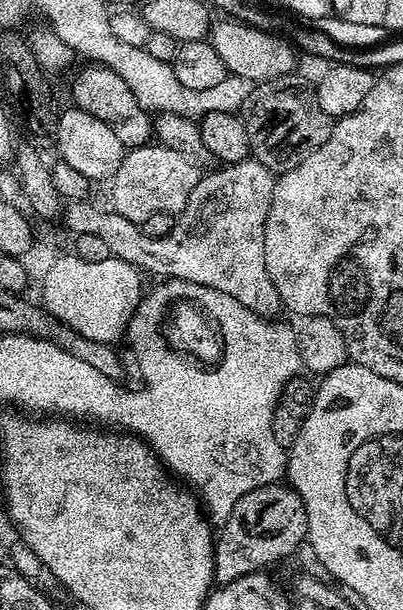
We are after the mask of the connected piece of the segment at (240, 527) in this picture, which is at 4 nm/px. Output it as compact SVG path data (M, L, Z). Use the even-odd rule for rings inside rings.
M285 482L259 486L231 510L231 514L220 527L213 546L213 578L218 585L235 582L247 574L265 569L267 560L274 557L284 561L300 544L306 543L309 534L307 510L303 498Z

